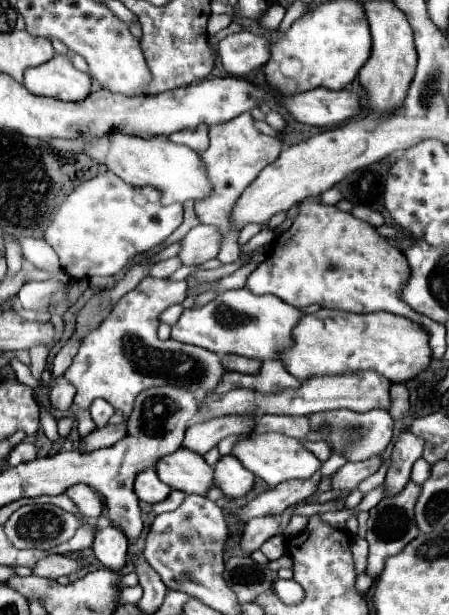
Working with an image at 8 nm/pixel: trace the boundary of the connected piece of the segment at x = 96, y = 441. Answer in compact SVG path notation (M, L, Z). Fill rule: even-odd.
M119 423L119 425L107 425L105 429L95 429L93 433L89 433L87 437L83 437L81 441L81 449L87 451L95 451L101 447L111 447L117 441L121 441L123 437L127 437L127 423Z

